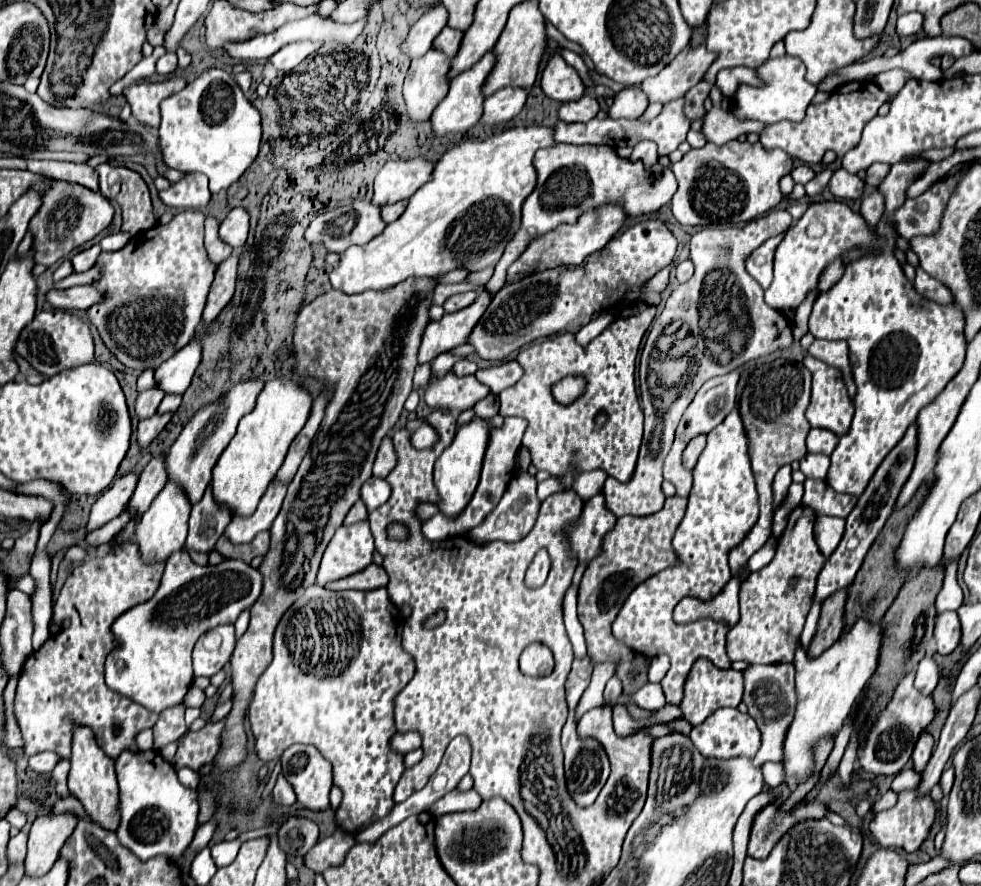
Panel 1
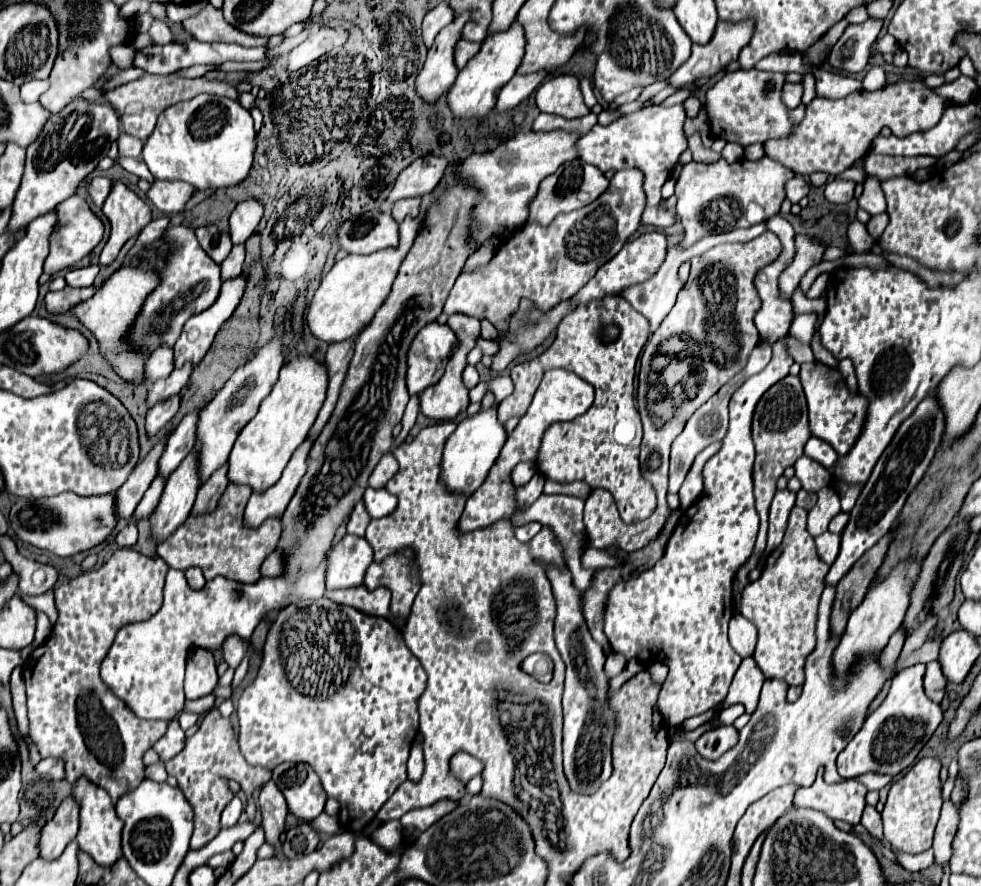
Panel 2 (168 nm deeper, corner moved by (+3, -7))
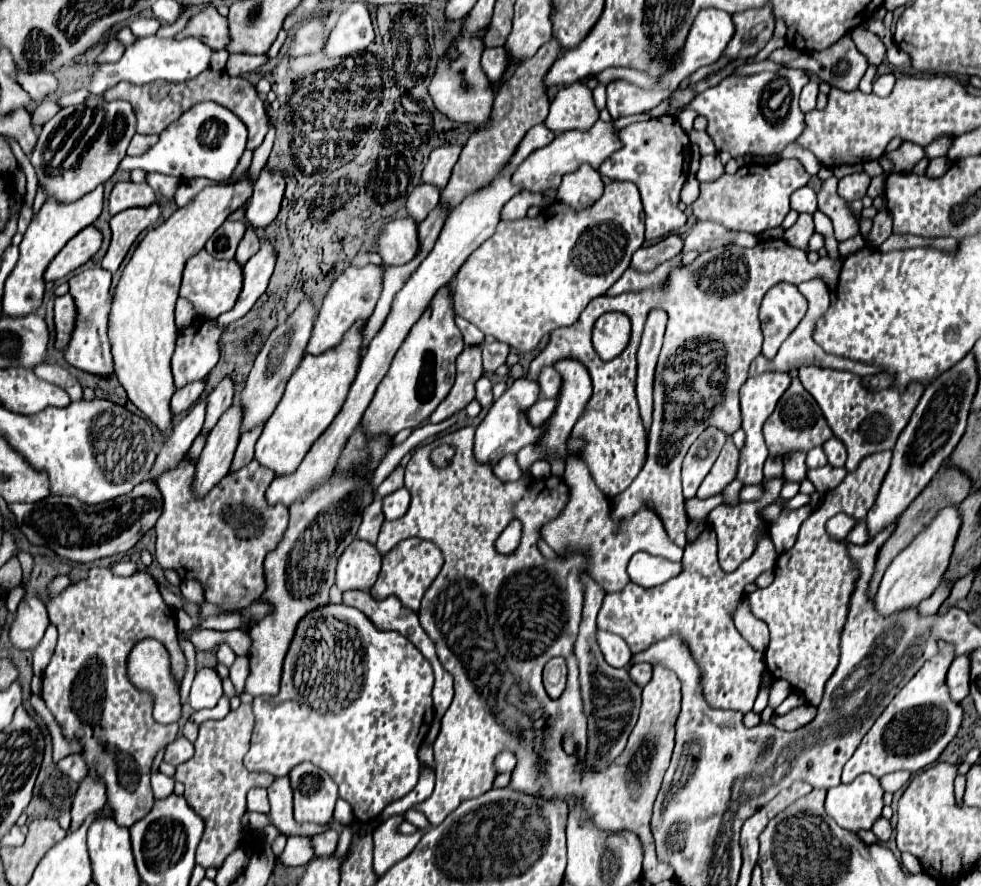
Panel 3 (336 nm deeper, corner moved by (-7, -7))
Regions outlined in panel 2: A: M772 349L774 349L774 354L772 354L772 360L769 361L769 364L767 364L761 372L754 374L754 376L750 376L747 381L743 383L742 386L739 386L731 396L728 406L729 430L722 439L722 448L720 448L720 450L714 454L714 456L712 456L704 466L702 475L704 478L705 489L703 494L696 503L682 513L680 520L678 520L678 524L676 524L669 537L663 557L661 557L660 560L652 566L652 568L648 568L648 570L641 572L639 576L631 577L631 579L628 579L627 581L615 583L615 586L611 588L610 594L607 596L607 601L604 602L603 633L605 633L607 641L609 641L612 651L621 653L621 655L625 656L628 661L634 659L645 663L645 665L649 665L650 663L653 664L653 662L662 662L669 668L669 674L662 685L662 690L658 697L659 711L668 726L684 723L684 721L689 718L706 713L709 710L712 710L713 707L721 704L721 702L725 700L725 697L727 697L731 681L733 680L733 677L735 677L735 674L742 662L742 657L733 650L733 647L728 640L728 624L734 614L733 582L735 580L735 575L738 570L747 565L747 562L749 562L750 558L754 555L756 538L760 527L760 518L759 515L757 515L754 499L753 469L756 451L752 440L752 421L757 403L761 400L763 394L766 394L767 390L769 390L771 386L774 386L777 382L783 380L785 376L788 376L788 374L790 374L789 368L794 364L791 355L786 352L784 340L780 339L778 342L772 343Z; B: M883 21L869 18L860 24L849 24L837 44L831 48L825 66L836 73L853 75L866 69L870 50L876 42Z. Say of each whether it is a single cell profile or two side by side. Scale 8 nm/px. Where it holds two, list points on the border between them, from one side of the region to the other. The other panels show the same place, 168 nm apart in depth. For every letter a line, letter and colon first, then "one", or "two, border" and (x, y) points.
A: one
B: one

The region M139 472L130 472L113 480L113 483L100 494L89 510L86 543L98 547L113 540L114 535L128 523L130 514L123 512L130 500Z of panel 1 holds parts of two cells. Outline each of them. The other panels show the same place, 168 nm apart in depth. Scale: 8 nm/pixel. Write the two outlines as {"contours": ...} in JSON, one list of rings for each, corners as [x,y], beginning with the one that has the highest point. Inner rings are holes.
{"contours":[[[[130,472],[120,479],[113,480],[89,510],[90,519],[85,531],[95,531],[123,513],[123,508],[126,508],[127,500],[130,500],[134,491],[135,483],[138,482],[138,476],[139,472]]],[[[123,512],[119,515],[119,517],[115,517],[112,521],[106,523],[99,529],[96,529],[92,532],[87,532],[86,543],[90,547],[98,547],[98,545],[104,545],[108,543],[110,540],[113,540],[114,535],[128,523],[130,520],[130,514]]]]}

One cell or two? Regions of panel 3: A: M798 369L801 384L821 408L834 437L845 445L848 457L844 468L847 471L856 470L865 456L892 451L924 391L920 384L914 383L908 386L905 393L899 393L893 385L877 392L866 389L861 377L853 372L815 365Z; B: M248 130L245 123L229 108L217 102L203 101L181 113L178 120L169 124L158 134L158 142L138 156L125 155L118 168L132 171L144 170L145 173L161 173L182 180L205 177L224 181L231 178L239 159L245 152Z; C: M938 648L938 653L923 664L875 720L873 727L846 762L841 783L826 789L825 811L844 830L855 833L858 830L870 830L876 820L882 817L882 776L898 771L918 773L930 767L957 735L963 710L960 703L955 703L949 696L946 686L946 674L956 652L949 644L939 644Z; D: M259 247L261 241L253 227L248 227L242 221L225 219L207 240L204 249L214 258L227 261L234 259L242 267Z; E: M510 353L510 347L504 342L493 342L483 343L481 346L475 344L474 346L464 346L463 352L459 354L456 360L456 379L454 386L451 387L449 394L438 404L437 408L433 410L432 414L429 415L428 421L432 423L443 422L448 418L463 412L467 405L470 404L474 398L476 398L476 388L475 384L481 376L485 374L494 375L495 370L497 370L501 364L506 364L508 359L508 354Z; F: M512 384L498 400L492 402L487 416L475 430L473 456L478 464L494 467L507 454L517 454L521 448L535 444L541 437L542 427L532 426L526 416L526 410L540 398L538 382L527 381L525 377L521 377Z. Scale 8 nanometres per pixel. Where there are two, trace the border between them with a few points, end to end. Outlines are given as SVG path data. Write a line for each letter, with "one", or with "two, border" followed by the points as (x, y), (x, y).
A: one
B: one
C: two, border (879, 779), (871, 773), (864, 772), (857, 775), (851, 781), (841, 783)
D: two, border (247, 226), (235, 250), (234, 258)
E: two, border (482, 345), (481, 365), (485, 373)
F: one

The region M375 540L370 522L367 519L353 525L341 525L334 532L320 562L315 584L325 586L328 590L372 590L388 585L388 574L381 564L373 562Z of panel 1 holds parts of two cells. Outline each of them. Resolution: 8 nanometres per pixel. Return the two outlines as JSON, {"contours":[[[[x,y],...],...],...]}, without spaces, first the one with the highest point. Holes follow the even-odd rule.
{"contours":[[[[367,519],[357,521],[353,525],[342,524],[334,532],[330,543],[324,550],[315,584],[326,586],[327,583],[348,577],[348,575],[352,575],[357,571],[362,571],[373,562],[373,553],[375,553],[375,540],[370,528],[370,522]]],[[[372,562],[362,571],[357,571],[352,575],[348,575],[348,577],[327,583],[325,588],[334,591],[372,590],[387,586],[388,582],[388,574],[386,574],[383,565]]]]}

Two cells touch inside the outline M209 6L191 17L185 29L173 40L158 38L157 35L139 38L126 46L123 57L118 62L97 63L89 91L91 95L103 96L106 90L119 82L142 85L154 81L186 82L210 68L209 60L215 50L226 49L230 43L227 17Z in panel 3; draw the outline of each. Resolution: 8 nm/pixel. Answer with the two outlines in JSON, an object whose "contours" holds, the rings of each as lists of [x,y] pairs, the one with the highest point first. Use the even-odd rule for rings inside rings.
{"contours":[[[[209,6],[195,14],[188,21],[185,29],[178,32],[174,40],[181,41],[187,37],[194,37],[199,38],[214,51],[226,49],[230,43],[228,20],[217,11],[217,8]]],[[[157,35],[139,38],[126,46],[123,57],[118,62],[97,63],[89,91],[91,95],[103,96],[106,90],[119,82],[142,85],[154,81],[186,82],[210,68],[209,60],[214,50],[199,38],[187,37],[177,40],[158,38]]]]}

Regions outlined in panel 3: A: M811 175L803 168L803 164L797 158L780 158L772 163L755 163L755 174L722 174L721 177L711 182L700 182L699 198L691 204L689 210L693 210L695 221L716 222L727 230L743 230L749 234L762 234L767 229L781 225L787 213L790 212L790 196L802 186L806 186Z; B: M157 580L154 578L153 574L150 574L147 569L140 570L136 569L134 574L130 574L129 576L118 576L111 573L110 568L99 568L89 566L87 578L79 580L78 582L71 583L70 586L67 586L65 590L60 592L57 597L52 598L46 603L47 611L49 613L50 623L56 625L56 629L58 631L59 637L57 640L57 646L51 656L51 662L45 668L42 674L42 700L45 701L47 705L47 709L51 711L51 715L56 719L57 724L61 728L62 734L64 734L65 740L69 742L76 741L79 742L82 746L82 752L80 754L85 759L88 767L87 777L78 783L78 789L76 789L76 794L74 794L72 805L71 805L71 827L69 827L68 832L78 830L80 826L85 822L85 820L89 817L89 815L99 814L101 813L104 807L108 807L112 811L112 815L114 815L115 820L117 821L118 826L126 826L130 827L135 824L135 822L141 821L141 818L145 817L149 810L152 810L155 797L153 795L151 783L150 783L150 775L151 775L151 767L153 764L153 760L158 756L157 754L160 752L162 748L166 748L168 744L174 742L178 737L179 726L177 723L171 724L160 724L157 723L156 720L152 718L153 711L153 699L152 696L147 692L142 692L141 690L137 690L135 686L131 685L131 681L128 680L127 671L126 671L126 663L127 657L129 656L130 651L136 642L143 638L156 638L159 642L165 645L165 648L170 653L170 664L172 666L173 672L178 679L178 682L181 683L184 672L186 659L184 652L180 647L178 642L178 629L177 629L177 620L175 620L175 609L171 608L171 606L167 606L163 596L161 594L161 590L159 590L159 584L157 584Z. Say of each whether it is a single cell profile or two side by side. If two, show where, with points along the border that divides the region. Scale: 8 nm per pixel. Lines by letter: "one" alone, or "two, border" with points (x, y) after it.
A: one
B: two, border (87, 777), (101, 780), (104, 783), (106, 806)

